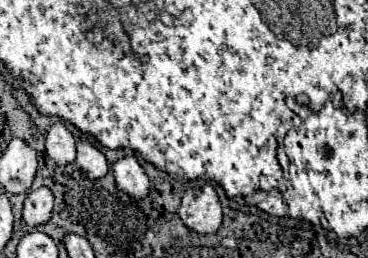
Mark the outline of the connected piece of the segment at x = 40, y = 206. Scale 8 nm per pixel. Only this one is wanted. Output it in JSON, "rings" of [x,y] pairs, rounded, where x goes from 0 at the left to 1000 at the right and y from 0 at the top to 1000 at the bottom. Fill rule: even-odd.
{"rings":[[[130,729],[87,736],[71,760],[65,806],[60,806],[60,853],[71,860],[71,876],[98,884],[98,876],[130,860],[136,829],[141,829],[141,783],[147,783],[147,760]]]}

